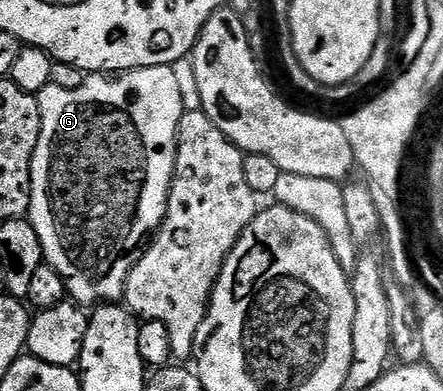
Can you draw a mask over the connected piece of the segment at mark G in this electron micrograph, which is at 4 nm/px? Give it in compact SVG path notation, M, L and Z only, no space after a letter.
M137 67L134 71L108 77L103 73L95 73L84 78L80 87L58 87L58 82L51 82L48 87L38 93L41 109L41 133L37 141L37 149L33 153L31 166L31 209L29 218L33 229L37 229L37 237L41 237L43 257L46 263L61 277L67 286L67 294L76 304L91 309L96 305L111 305L123 299L123 290L127 288L129 273L137 265L137 261L154 240L158 230L167 216L167 198L171 192L171 178L175 176L175 154L177 153L177 133L179 122L184 113L181 91L174 77L174 69L170 67Z

